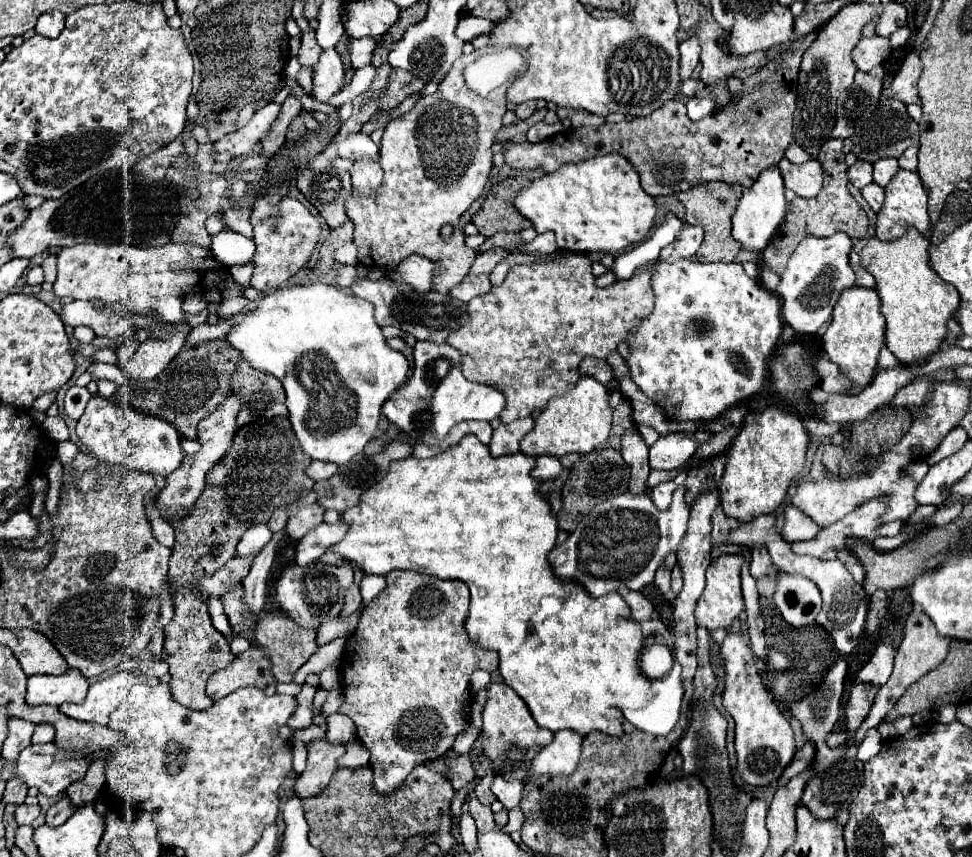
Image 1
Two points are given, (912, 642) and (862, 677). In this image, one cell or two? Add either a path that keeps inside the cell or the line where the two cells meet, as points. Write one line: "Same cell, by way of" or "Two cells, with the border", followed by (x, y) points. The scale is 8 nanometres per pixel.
Two cells, with the border (880, 686), (886, 685), (887, 681), (889, 680), (889, 677), (891, 676), (894, 667), (896, 648)

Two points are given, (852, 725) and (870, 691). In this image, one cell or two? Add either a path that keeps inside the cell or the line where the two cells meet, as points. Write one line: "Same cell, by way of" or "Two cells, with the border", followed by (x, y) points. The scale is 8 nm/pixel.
Same cell, by way of (858, 697)

